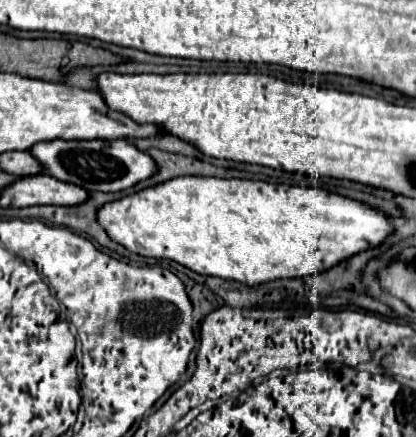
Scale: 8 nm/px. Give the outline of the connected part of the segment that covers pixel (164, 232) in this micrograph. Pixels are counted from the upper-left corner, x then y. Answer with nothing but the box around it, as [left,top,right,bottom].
[97,176,393,286]

